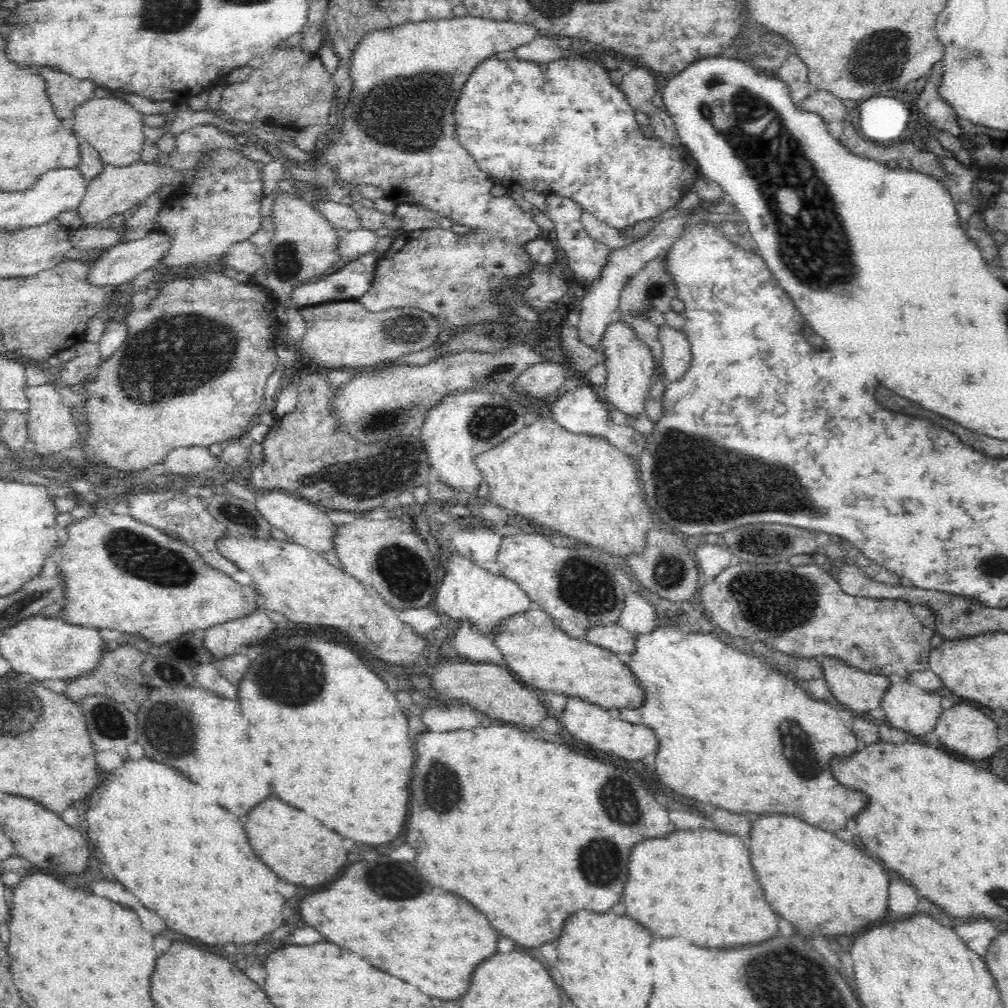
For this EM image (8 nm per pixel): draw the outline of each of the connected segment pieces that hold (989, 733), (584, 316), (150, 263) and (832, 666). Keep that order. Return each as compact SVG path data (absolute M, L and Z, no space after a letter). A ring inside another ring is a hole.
M968 704L944 709L935 730L944 748L968 760L984 760L998 750L996 722Z
M683 212L676 217L655 224L655 228L645 238L638 239L630 246L612 249L609 252L607 263L602 267L602 276L593 281L586 298L582 300L581 309L577 309L580 313L580 324L577 326L577 331L580 341L585 346L597 348L597 350L601 347L602 336L604 336L608 324L613 322L612 315L618 310L620 294L625 285L630 279L637 276L648 262L658 258L662 252L667 251L677 242L685 231L688 215L689 212Z
M153 230L139 240L122 241L108 250L104 250L91 261L91 272L89 275L89 284L104 287L107 289L115 289L124 283L131 283L138 274L149 270L149 268L157 267L160 260L166 253L171 250L173 239L168 234L163 234L162 231Z
M822 656L821 665L832 696L850 711L878 708L890 688L889 677L848 666L840 659Z

